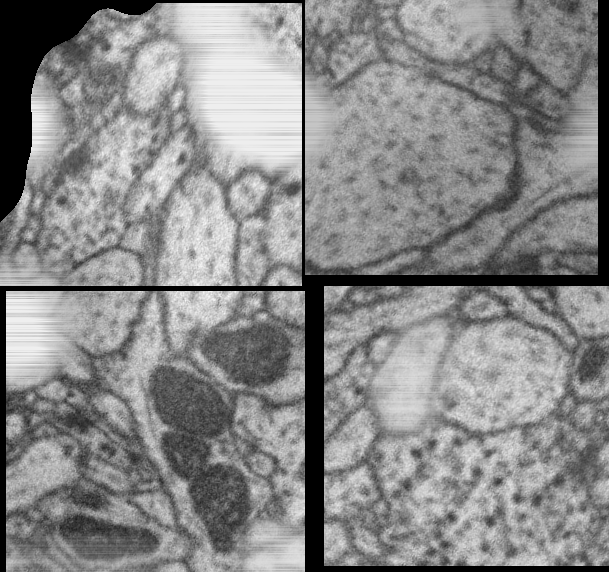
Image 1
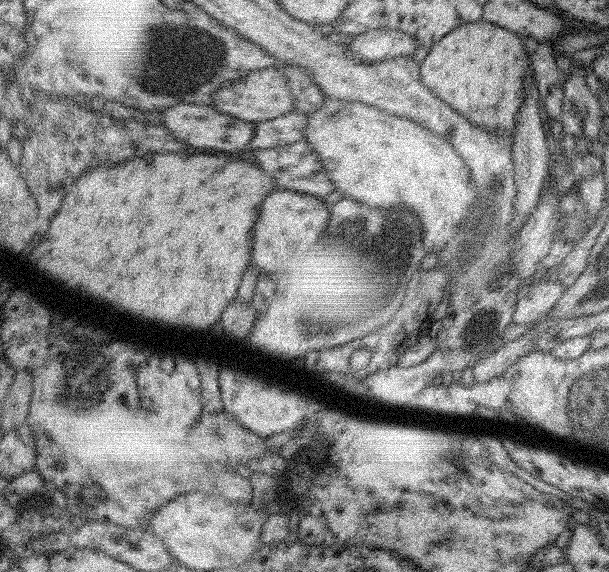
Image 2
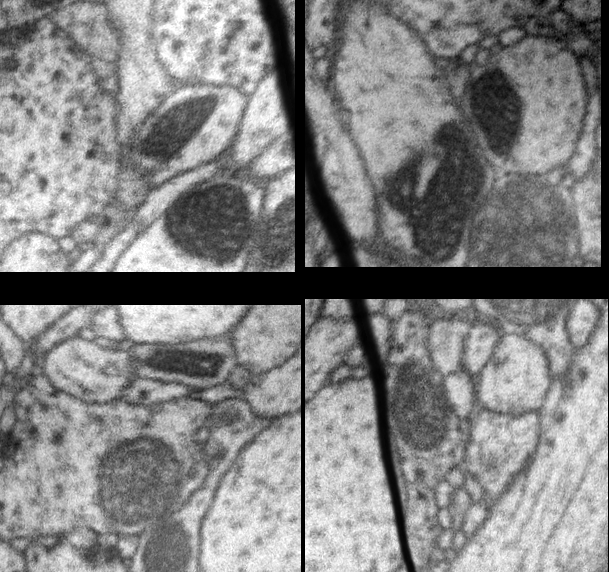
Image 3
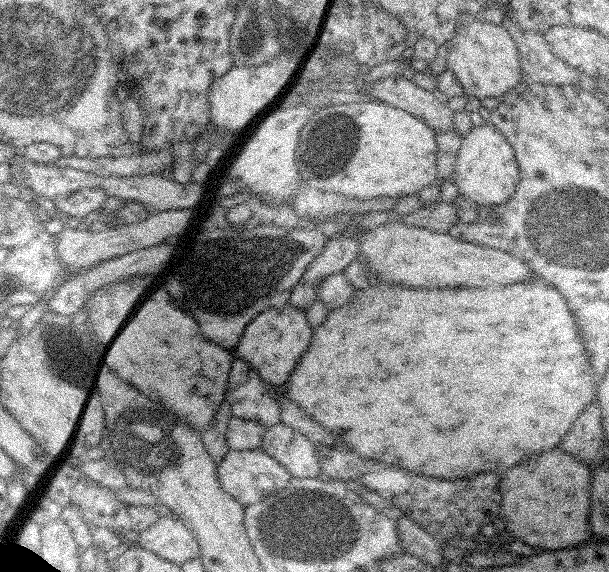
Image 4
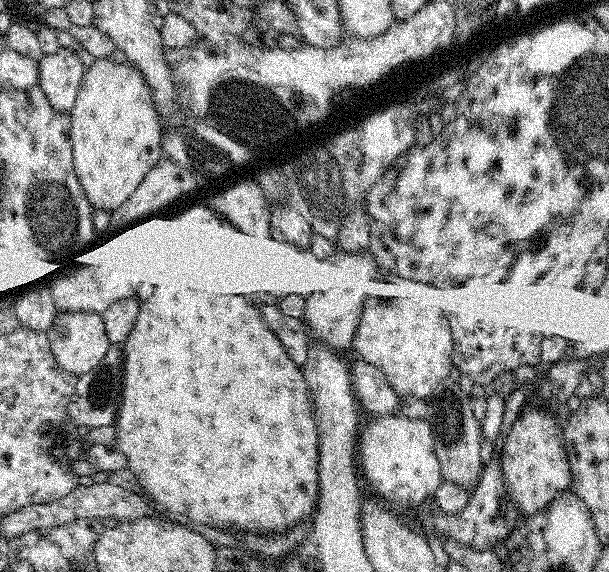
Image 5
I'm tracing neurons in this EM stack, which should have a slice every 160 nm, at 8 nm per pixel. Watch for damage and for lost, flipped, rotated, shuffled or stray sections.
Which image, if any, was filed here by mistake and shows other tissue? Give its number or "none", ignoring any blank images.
none

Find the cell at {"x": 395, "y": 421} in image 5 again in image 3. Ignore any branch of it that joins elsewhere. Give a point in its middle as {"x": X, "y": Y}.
{"x": 88, "y": 371}

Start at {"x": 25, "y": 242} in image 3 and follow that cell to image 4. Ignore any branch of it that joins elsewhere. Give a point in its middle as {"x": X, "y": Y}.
{"x": 485, "y": 59}

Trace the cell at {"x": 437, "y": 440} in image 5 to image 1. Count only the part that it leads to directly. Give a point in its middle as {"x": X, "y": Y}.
{"x": 598, "y": 369}

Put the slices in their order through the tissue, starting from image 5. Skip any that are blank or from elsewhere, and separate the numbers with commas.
5, 1, 2, 4, 3

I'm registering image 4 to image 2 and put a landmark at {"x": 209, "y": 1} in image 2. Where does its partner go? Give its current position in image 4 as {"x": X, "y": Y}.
{"x": 263, "y": 571}

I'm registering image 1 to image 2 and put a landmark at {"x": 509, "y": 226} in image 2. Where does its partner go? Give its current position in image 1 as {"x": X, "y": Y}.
{"x": 154, "y": 417}

